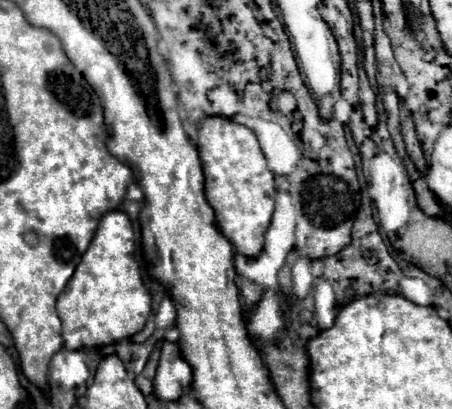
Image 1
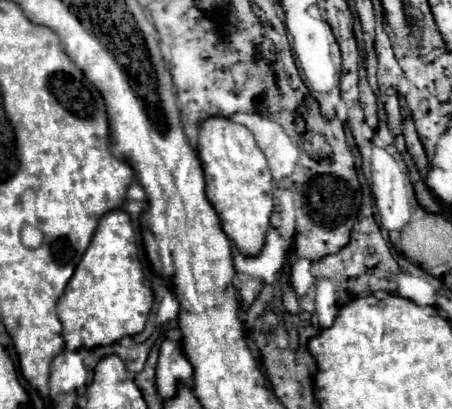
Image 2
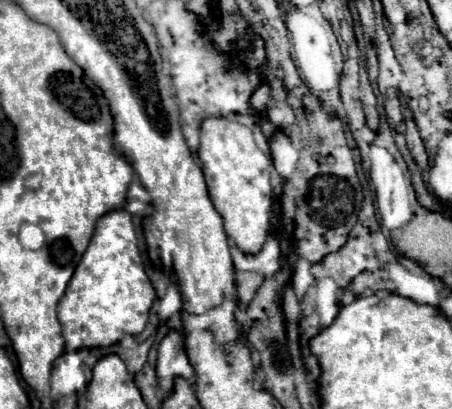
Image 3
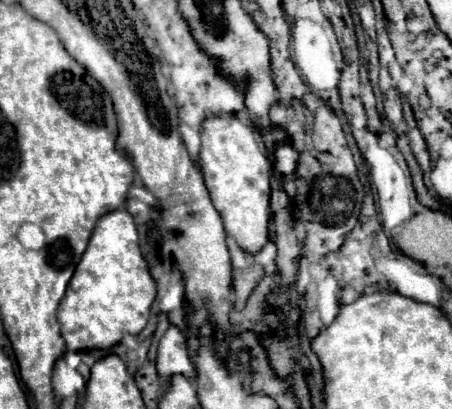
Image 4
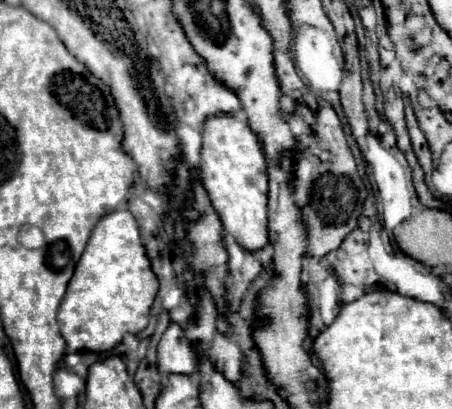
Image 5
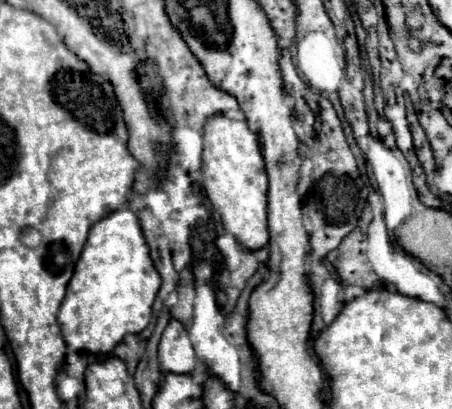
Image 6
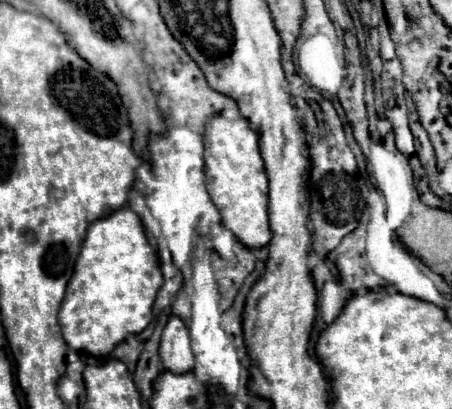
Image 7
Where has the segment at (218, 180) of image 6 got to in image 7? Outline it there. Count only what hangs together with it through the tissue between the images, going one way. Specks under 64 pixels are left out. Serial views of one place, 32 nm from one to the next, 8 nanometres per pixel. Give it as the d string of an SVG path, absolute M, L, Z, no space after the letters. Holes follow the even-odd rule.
M212 116L208 120L204 130L204 176L208 194L222 216L224 228L228 228L246 248L264 248L272 238L268 228L268 176L260 156L258 136L250 130L244 118L228 120L224 116Z

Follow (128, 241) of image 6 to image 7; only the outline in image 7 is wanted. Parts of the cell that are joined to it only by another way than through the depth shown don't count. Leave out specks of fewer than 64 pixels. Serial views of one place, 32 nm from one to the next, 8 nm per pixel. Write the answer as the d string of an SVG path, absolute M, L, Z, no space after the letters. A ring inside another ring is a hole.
M120 208L110 216L96 220L96 224L88 228L88 236L58 312L58 322L68 348L92 356L106 356L128 334L142 332L152 320L152 304L162 282L142 222L130 208Z

